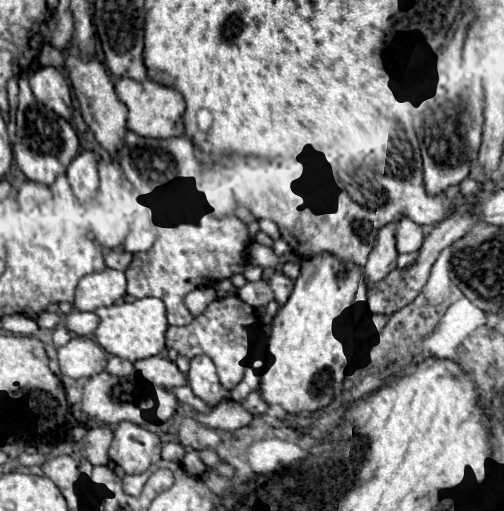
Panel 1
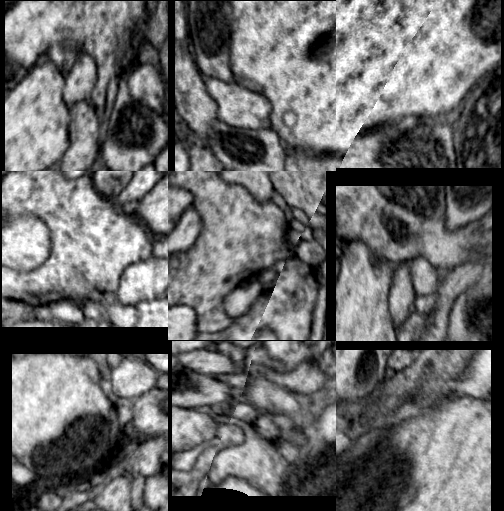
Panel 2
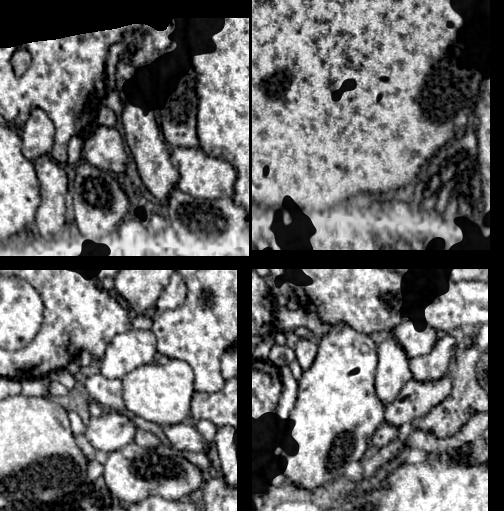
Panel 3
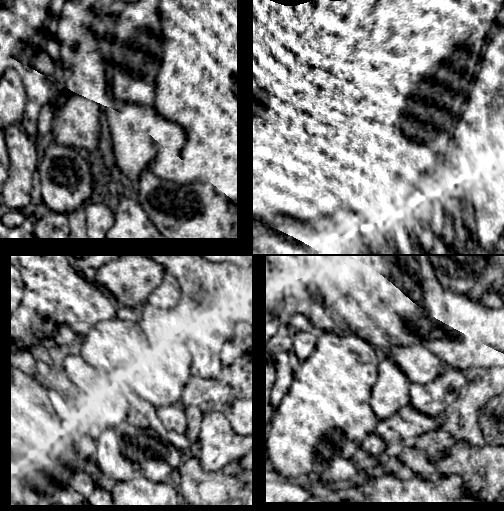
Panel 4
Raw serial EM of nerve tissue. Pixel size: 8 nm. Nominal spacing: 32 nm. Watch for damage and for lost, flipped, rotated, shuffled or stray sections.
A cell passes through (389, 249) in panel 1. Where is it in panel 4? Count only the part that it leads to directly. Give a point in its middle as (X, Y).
(390, 393)

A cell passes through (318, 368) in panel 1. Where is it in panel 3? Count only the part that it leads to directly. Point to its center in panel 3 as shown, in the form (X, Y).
(336, 413)

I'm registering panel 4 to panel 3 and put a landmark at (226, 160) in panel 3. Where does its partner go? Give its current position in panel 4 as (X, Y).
(181, 123)

